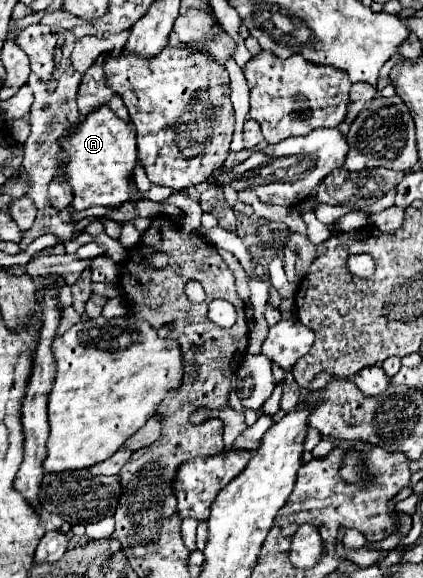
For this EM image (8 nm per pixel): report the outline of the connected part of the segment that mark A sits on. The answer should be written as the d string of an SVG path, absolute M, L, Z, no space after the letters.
M100 106L90 112L84 122L76 122L60 140L58 140L64 158L56 168L56 176L62 178L64 184L72 188L74 210L86 210L90 206L110 206L116 208L122 202L130 200L132 194L128 190L130 176L136 166L136 134L130 122L124 122L112 114L108 106Z

